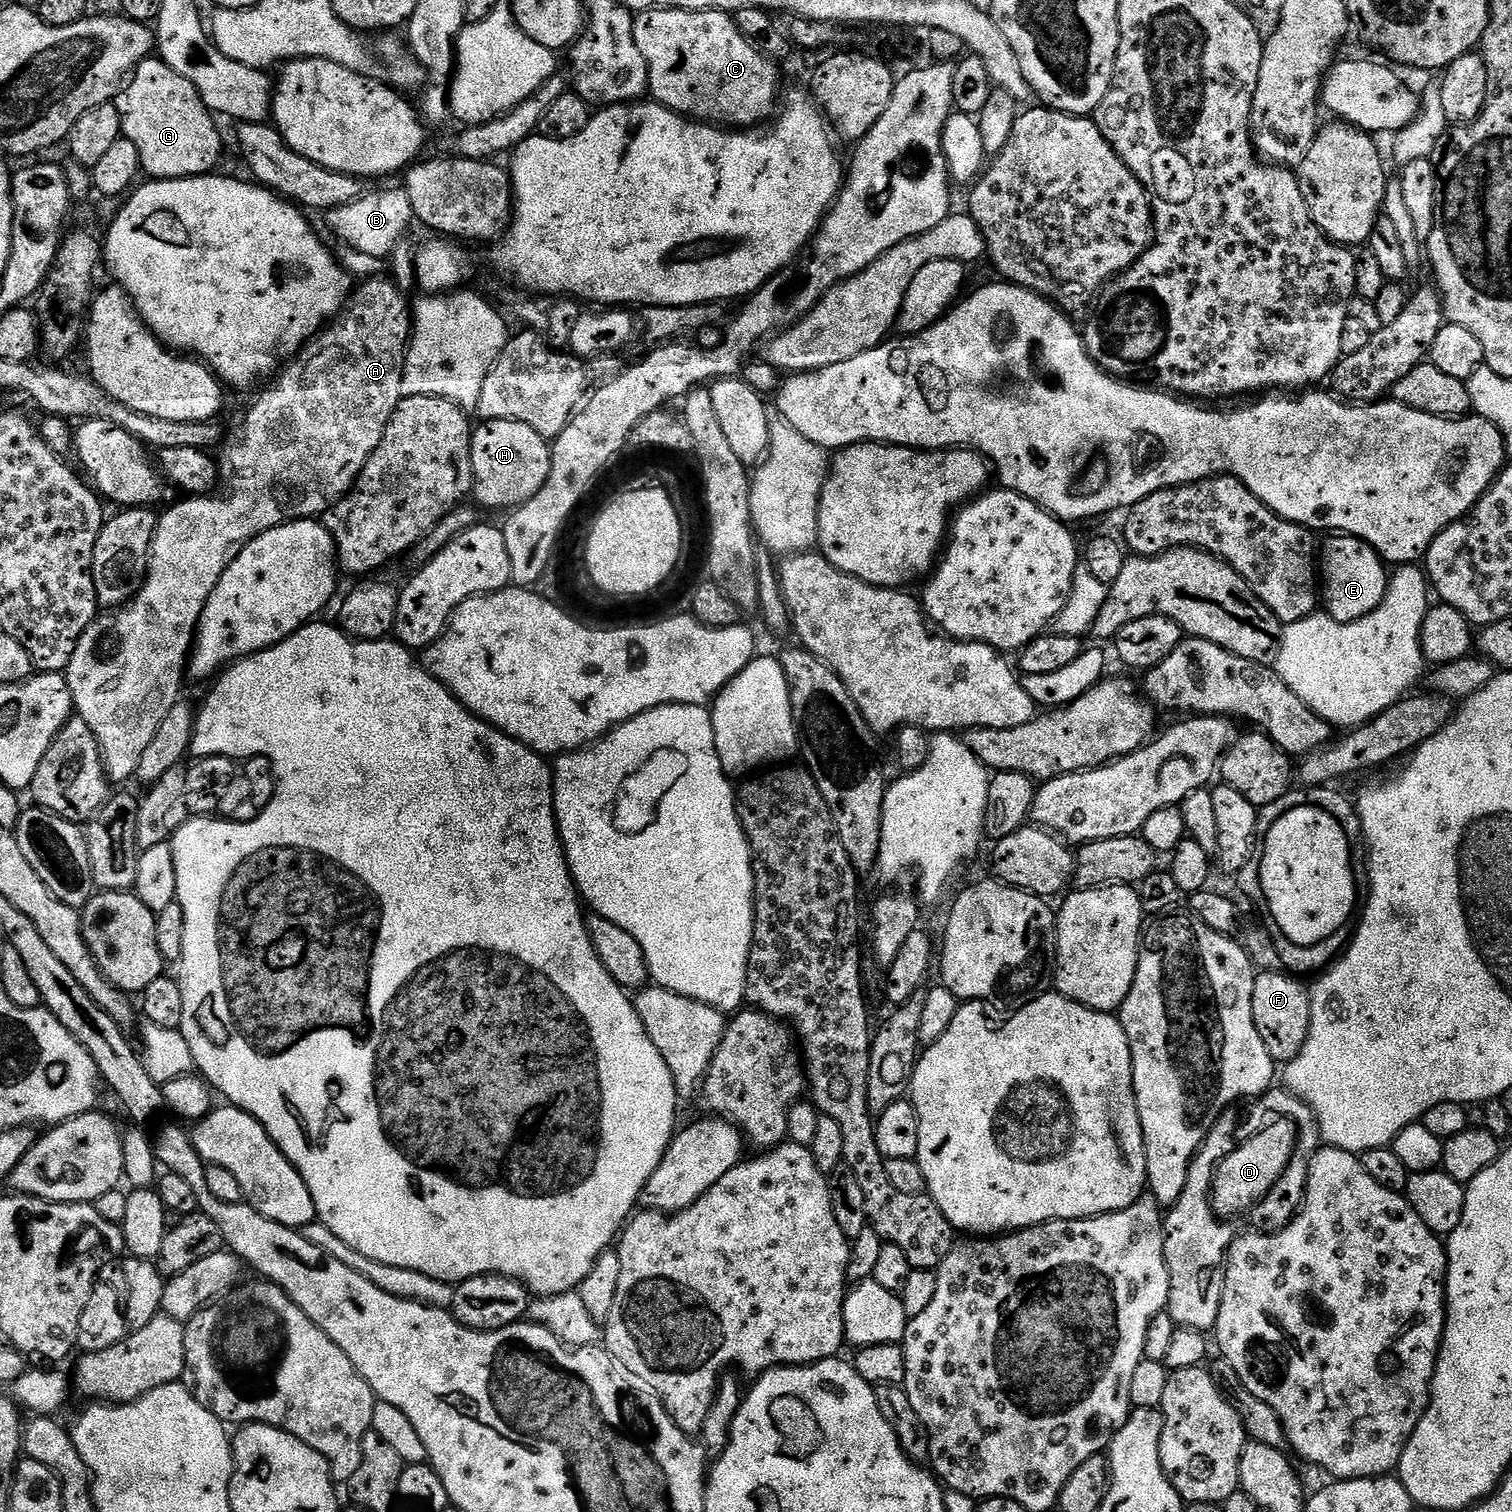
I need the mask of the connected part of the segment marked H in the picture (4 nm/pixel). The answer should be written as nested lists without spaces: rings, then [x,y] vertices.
[[[485,420],[472,430],[472,490],[475,503],[484,508],[508,508],[515,510],[525,504],[550,478],[552,445],[538,430],[526,426],[526,422],[509,420]]]

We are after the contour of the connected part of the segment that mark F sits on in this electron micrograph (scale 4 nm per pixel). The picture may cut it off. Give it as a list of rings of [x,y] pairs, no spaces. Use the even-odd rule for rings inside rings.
[[[1260,972],[1254,982],[1254,998],[1252,999],[1252,1009],[1254,1010],[1254,1026],[1258,1026],[1258,1035],[1262,1042],[1266,1042],[1266,1050],[1270,1058],[1275,1060],[1277,1065],[1287,1066],[1291,1060],[1300,1056],[1302,1046],[1310,1034],[1310,1006],[1312,998],[1307,987],[1303,988],[1301,982],[1295,975],[1278,972]]]

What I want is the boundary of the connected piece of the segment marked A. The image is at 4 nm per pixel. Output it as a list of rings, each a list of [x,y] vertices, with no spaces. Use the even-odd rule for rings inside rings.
[[[388,278],[365,279],[361,283],[364,285],[361,288],[359,285],[349,295],[347,304],[340,310],[340,315],[335,317],[323,330],[317,332],[293,359],[287,361],[283,371],[267,385],[269,388],[253,402],[252,409],[245,414],[244,425],[241,426],[240,433],[228,445],[226,445],[227,443],[223,445],[225,448],[222,468],[224,472],[228,471],[228,493],[225,496],[189,495],[187,498],[182,498],[186,500],[180,500],[177,504],[170,505],[161,514],[160,520],[158,516],[154,524],[152,551],[148,557],[148,573],[144,575],[144,585],[137,590],[136,595],[129,603],[109,611],[107,614],[97,615],[96,619],[90,622],[90,626],[86,626],[82,638],[78,638],[78,646],[74,646],[74,658],[70,658],[66,669],[68,689],[72,695],[72,707],[75,715],[82,717],[86,726],[90,726],[100,747],[100,760],[104,763],[104,773],[108,775],[109,781],[113,785],[120,784],[123,780],[131,781],[135,777],[138,762],[142,762],[142,754],[145,752],[146,746],[154,739],[154,734],[158,731],[158,726],[162,726],[166,714],[170,714],[170,706],[174,706],[182,699],[180,687],[184,684],[184,676],[186,680],[186,669],[192,645],[196,639],[196,627],[202,618],[202,610],[206,606],[210,594],[214,594],[214,586],[218,586],[218,578],[222,578],[226,566],[230,566],[230,562],[234,562],[234,558],[238,558],[242,549],[251,540],[258,538],[258,534],[288,524],[292,520],[323,517],[336,501],[352,489],[352,484],[366,466],[370,454],[374,454],[378,442],[382,442],[382,438],[386,434],[386,426],[390,422],[394,410],[405,397],[402,390],[404,359],[408,353],[408,341],[412,335],[410,300],[404,297],[403,290],[394,281],[386,279]]]

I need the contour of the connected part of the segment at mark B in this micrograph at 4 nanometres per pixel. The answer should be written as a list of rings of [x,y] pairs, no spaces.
[[[403,186],[396,190],[367,191],[354,202],[346,206],[332,208],[324,214],[329,228],[347,248],[352,248],[368,254],[368,256],[386,258],[395,251],[398,241],[413,223],[413,207],[410,205],[410,196]]]

